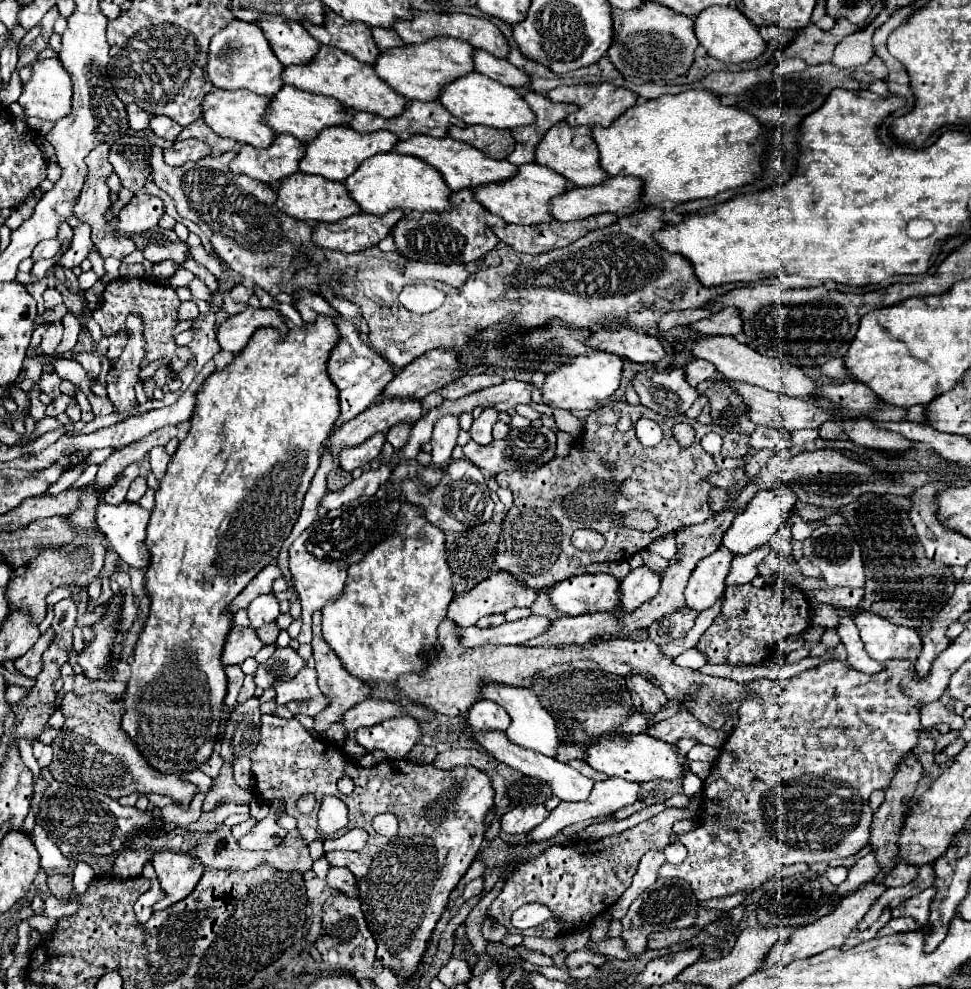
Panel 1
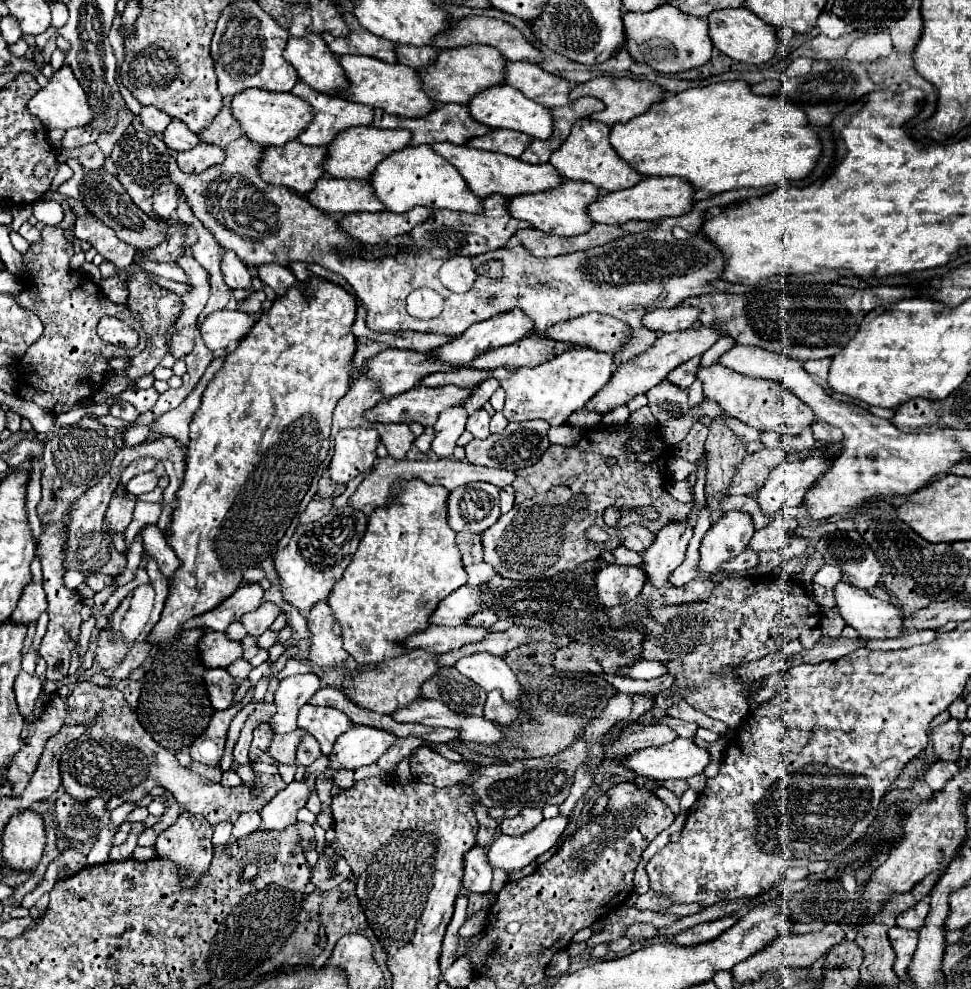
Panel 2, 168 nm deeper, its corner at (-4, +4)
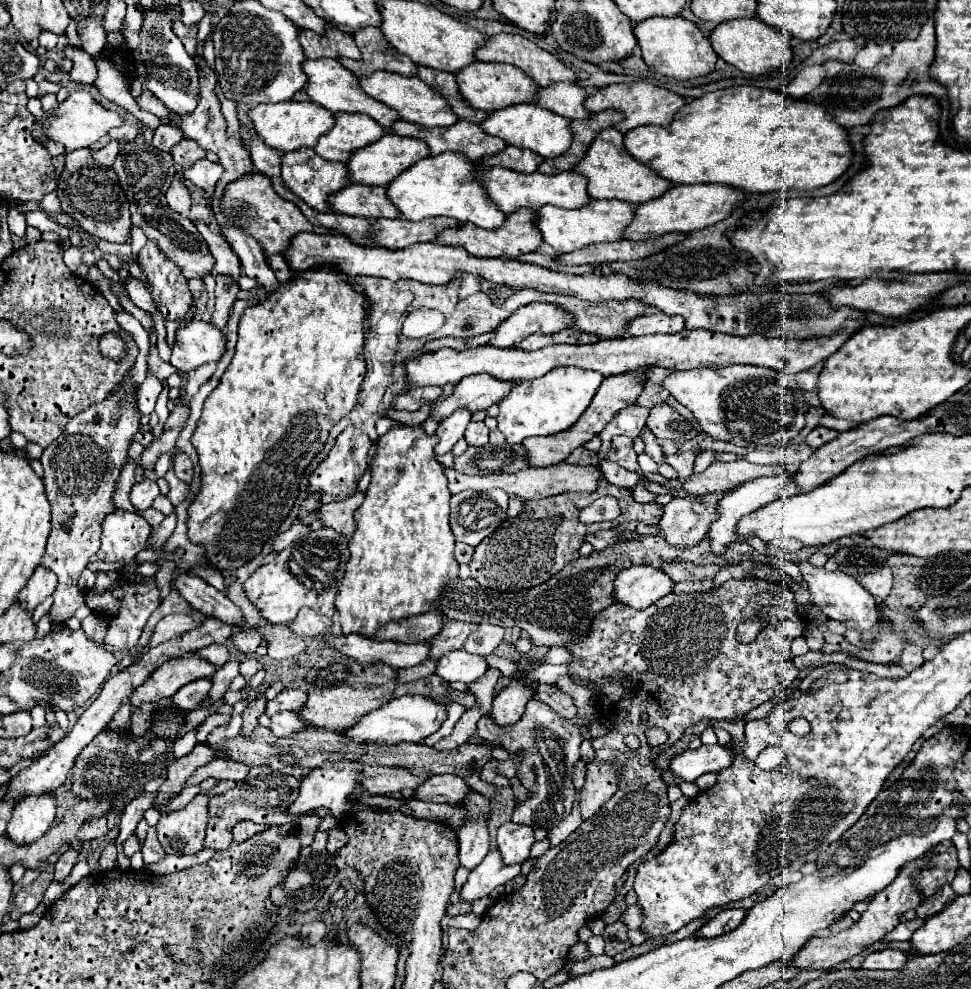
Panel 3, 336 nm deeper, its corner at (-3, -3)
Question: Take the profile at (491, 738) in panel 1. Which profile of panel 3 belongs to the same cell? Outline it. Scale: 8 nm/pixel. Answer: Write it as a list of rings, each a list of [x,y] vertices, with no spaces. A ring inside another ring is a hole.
[[[400,696],[384,706],[368,712],[366,716],[358,718],[354,726],[342,730],[342,736],[356,742],[356,744],[378,744],[378,746],[396,746],[402,742],[420,742],[430,734],[438,732],[440,724],[446,720],[446,706],[436,702],[434,698],[426,696]]]

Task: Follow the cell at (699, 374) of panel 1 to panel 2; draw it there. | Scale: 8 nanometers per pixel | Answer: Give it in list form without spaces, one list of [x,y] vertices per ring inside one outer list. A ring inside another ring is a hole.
[[[693,357],[693,359],[689,359],[687,363],[679,365],[677,369],[673,369],[673,373],[669,373],[667,381],[675,383],[675,385],[681,385],[683,389],[687,389],[687,387],[689,387],[689,385],[695,381],[699,361],[701,361],[701,357]]]

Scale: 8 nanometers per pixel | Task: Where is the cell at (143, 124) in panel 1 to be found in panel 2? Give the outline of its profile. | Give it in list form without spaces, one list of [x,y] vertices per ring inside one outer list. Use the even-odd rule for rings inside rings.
[[[141,107],[139,117],[141,117],[141,125],[155,133],[163,133],[171,121],[171,117],[167,117],[165,113],[161,113],[159,109],[153,109],[153,107]]]

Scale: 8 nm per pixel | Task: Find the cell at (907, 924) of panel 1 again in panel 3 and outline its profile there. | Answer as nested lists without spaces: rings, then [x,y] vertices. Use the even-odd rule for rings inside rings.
[[[880,950],[880,952],[872,952],[864,958],[862,968],[866,970],[900,970],[906,964],[906,954],[900,950]]]

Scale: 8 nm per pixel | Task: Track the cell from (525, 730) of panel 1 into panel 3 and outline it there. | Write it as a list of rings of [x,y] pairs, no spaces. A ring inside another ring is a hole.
[[[466,650],[446,652],[436,664],[436,674],[448,682],[460,680],[460,682],[470,684],[478,680],[486,670],[488,670],[486,660],[482,656],[468,654]]]

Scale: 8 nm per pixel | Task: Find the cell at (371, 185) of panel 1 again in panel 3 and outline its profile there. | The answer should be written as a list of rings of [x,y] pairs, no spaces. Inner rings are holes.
[[[460,152],[428,156],[416,162],[406,172],[402,172],[388,186],[388,196],[402,212],[402,218],[414,222],[434,216],[448,216],[460,222],[470,222],[486,230],[496,230],[504,224],[506,214],[492,202],[492,198],[484,190],[484,184],[478,178],[478,168],[480,168],[478,162],[468,160]]]

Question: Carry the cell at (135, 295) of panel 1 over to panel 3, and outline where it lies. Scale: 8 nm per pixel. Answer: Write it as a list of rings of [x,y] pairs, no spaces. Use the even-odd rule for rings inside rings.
[[[108,334],[108,336],[102,336],[100,350],[104,352],[104,356],[116,360],[116,358],[122,358],[124,356],[124,342],[118,336]]]

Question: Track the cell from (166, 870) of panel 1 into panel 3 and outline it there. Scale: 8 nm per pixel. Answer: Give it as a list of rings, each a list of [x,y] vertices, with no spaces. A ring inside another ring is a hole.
[[[198,794],[184,808],[162,814],[156,824],[158,842],[166,854],[196,854],[202,850],[208,824],[208,796]]]

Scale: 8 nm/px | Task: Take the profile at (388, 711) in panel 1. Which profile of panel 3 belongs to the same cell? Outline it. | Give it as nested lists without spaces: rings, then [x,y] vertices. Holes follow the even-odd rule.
[[[278,712],[270,718],[270,730],[278,736],[290,736],[302,728],[312,728],[310,724],[304,724],[304,720],[300,720],[300,716],[296,712]]]

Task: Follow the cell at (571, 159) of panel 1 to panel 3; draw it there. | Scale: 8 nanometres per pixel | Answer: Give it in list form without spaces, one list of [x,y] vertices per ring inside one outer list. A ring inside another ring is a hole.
[[[608,128],[600,132],[600,136],[590,144],[586,158],[582,164],[578,164],[576,172],[586,176],[588,180],[588,192],[596,200],[624,200],[634,206],[640,206],[644,202],[650,202],[658,196],[662,196],[668,188],[672,188],[672,182],[658,176],[654,170],[648,166],[640,164],[634,156],[630,156],[624,148],[624,134],[618,132],[616,128]]]

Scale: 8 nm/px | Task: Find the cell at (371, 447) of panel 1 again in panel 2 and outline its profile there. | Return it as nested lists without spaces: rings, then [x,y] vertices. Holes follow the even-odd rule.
[[[373,427],[341,429],[335,437],[335,453],[329,465],[331,479],[337,483],[347,483],[369,469],[377,459],[377,445],[379,433]]]

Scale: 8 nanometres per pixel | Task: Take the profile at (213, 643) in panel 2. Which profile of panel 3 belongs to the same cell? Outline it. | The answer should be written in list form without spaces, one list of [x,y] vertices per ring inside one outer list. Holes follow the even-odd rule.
[[[192,652],[170,660],[168,664],[162,664],[152,672],[152,676],[132,692],[130,706],[140,706],[142,702],[158,702],[172,698],[174,692],[180,690],[180,686],[194,682],[198,678],[212,678],[216,672],[216,666],[194,656]]]

